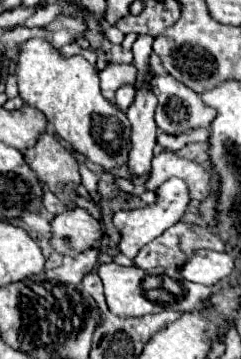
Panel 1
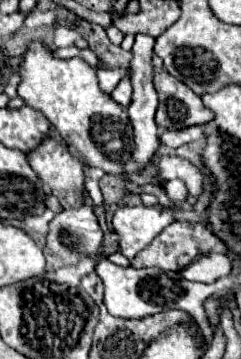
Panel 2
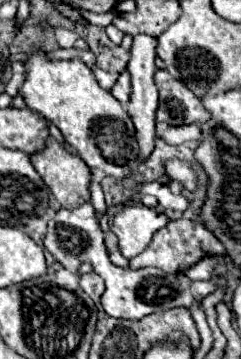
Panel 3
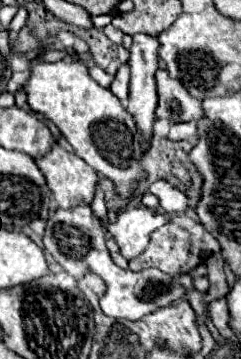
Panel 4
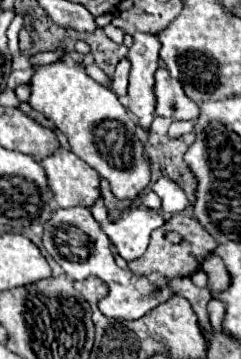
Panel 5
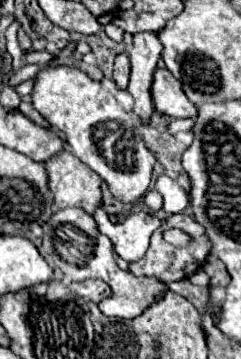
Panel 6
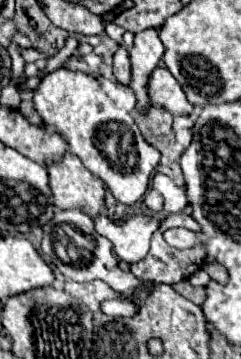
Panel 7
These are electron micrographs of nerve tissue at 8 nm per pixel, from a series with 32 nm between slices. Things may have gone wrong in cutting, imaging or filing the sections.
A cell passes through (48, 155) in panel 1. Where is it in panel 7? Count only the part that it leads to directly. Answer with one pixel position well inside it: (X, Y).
(75, 187)

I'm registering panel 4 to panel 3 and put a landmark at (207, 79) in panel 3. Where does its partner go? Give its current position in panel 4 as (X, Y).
(207, 79)

